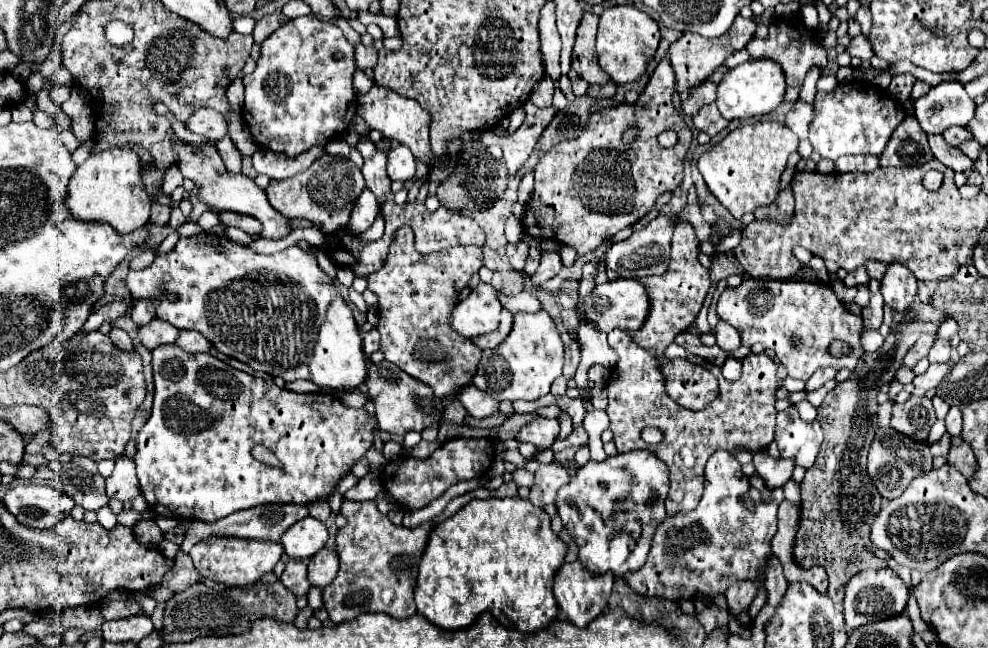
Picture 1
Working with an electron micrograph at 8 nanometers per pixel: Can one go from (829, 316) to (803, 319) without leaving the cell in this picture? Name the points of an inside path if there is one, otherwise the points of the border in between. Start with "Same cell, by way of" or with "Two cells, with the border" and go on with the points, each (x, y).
Same cell, by way of (816, 320)

